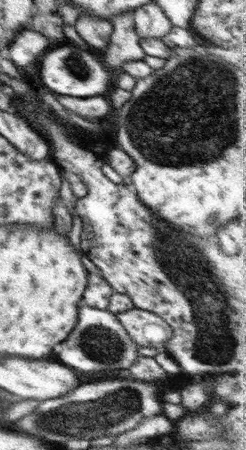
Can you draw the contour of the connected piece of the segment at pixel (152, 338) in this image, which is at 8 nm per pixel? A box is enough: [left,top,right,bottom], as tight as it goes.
[117,307,174,350]

